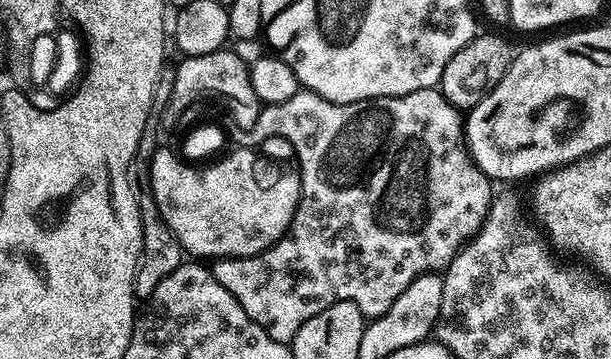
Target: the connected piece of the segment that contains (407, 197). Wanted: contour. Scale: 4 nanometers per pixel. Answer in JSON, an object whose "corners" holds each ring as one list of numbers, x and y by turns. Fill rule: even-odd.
{"corners":[[437,87,347,103,328,101,310,89,302,88,291,95,291,99,283,99,283,103,265,105,255,119,251,136,257,141,282,137,293,148,297,156,295,168,301,176,301,198,287,235,270,249,263,250,263,261,259,265,254,257,247,257,247,263,235,263,235,257,223,257,214,260,211,268,215,279,235,295,239,307,243,307,243,311,247,311,247,315,251,315,251,319,255,319,255,323,276,341,293,342,299,327,303,327,307,319,319,315,319,311,324,310,323,303,331,302,334,299,331,295,335,293,343,295,343,301,356,301,357,305,391,307,393,300,418,274,444,270,463,239,481,227,491,208,494,186,490,178,470,161,463,146,462,114,448,103],[413,167,425,169,425,193,423,197,419,193,419,199,415,199,415,217,421,211,421,201,431,213,425,233,417,237,377,233,373,237,373,223,403,223,403,219,413,213],[307,299,315,299,315,305,305,305]]}

